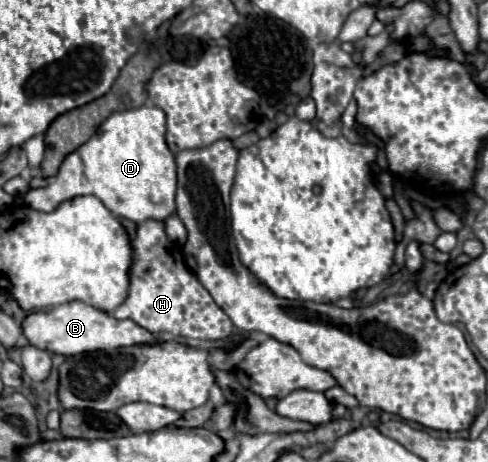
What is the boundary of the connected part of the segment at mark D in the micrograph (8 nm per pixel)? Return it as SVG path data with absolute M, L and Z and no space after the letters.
M143 105L139 109L113 113L97 133L65 157L57 181L43 187L43 193L29 189L25 203L37 211L53 211L65 199L77 195L97 197L113 215L141 223L145 219L165 221L175 211L175 157L165 143L165 113L159 107Z

